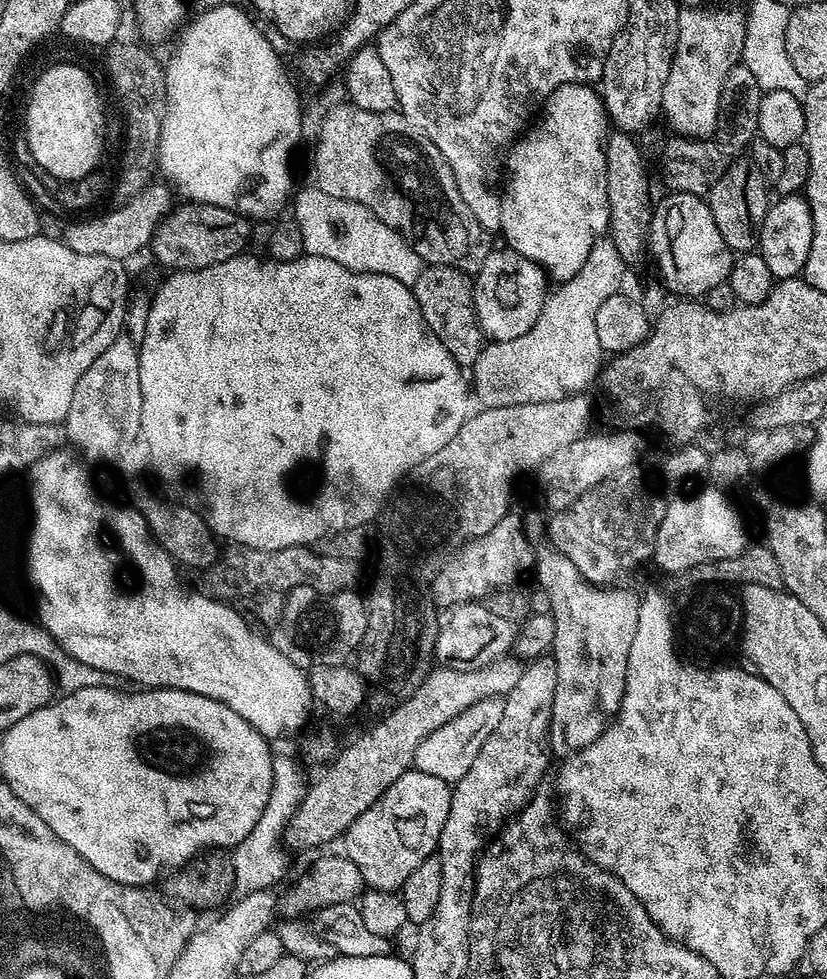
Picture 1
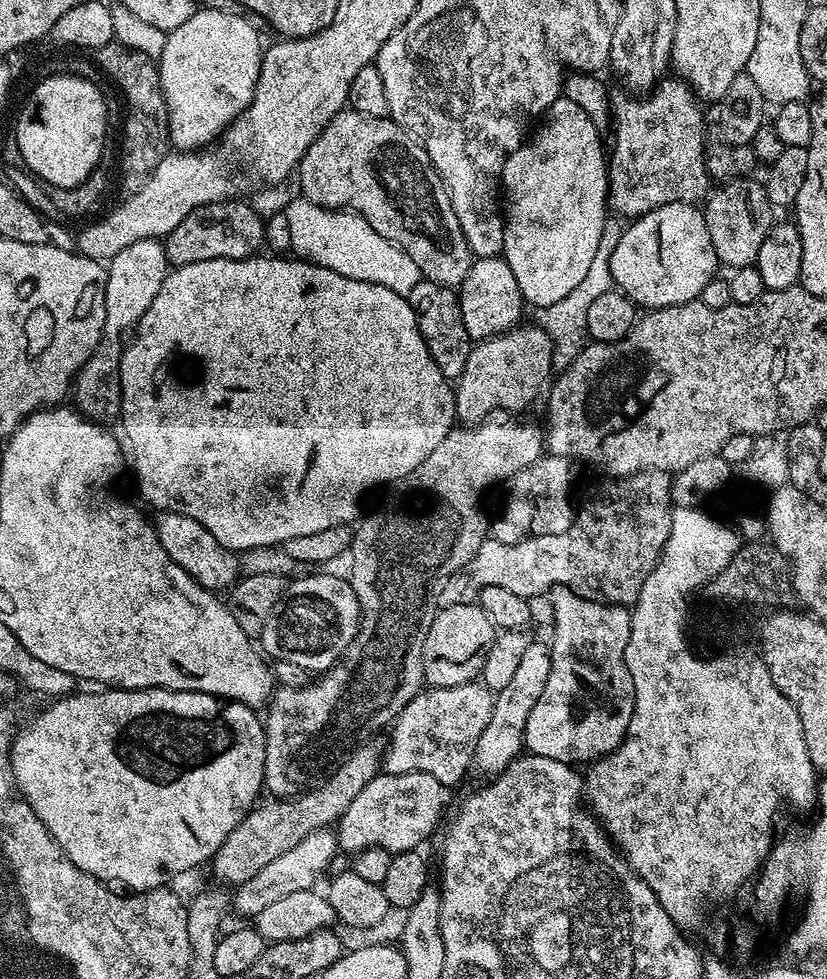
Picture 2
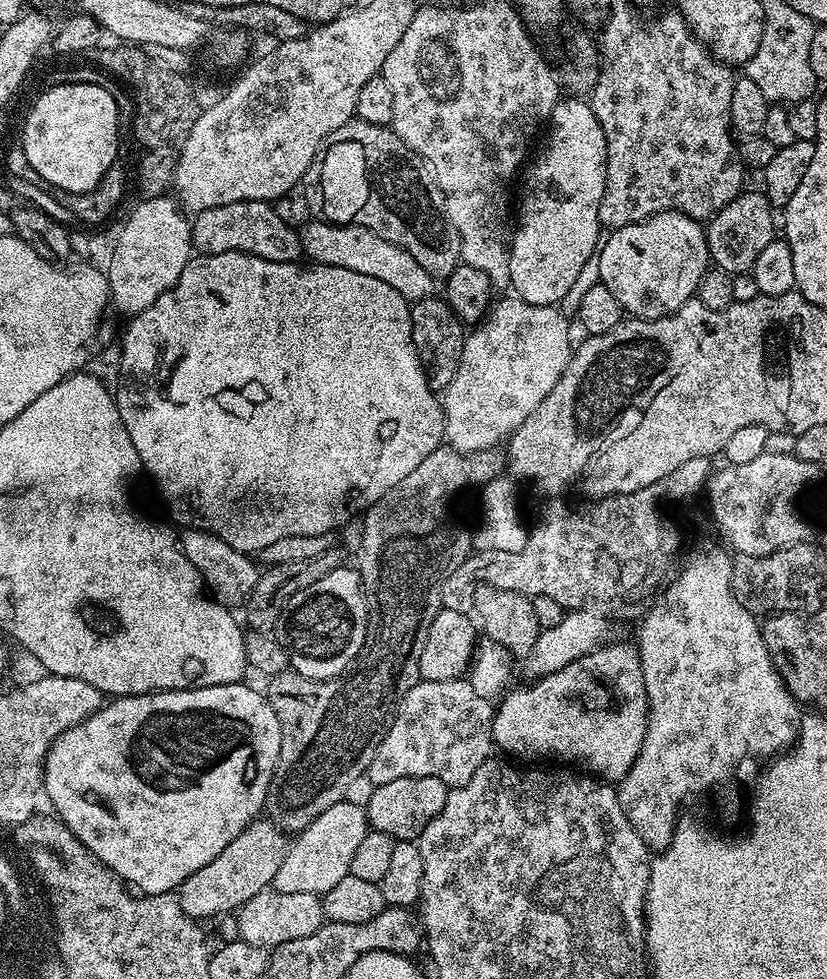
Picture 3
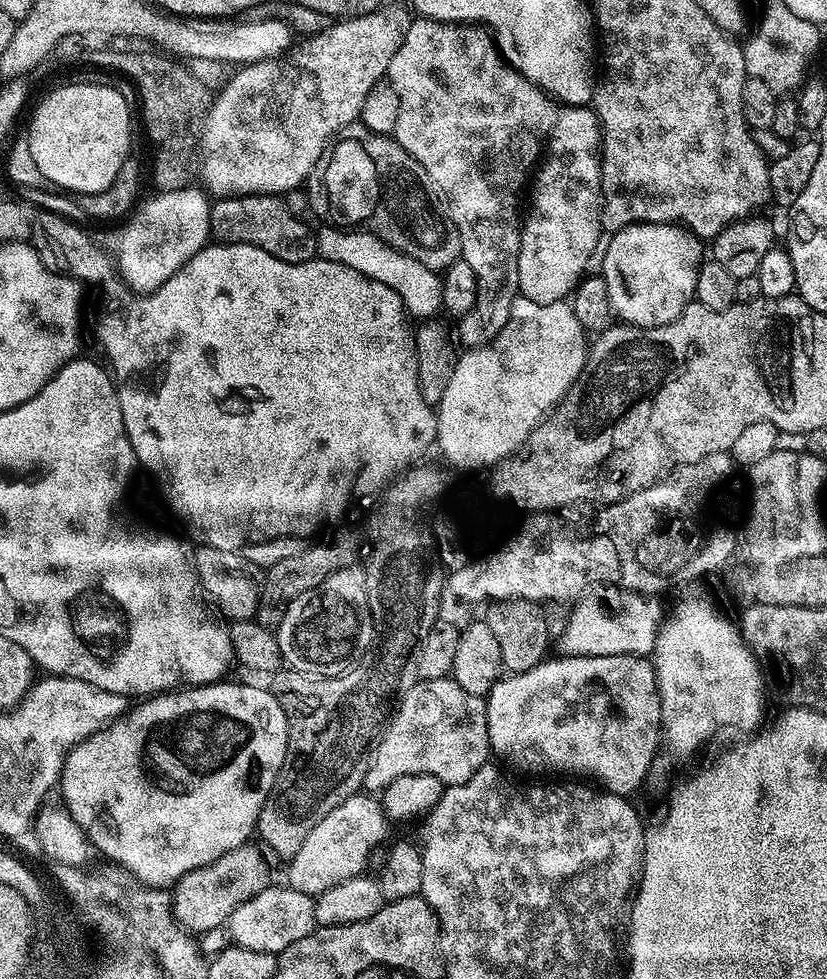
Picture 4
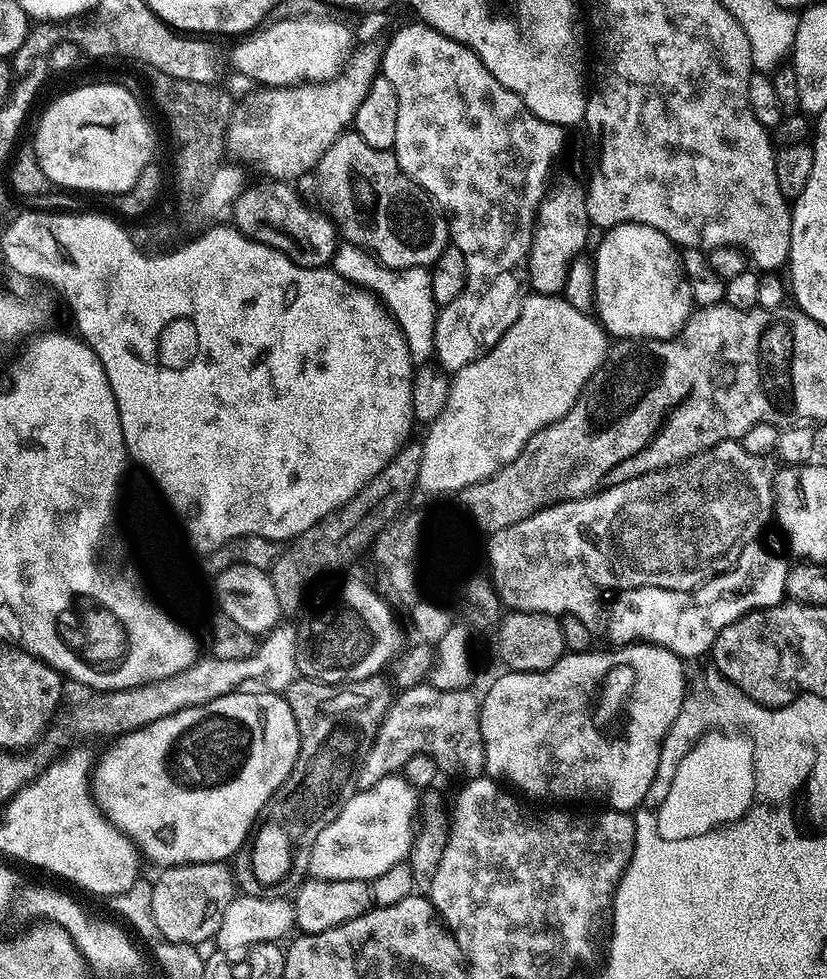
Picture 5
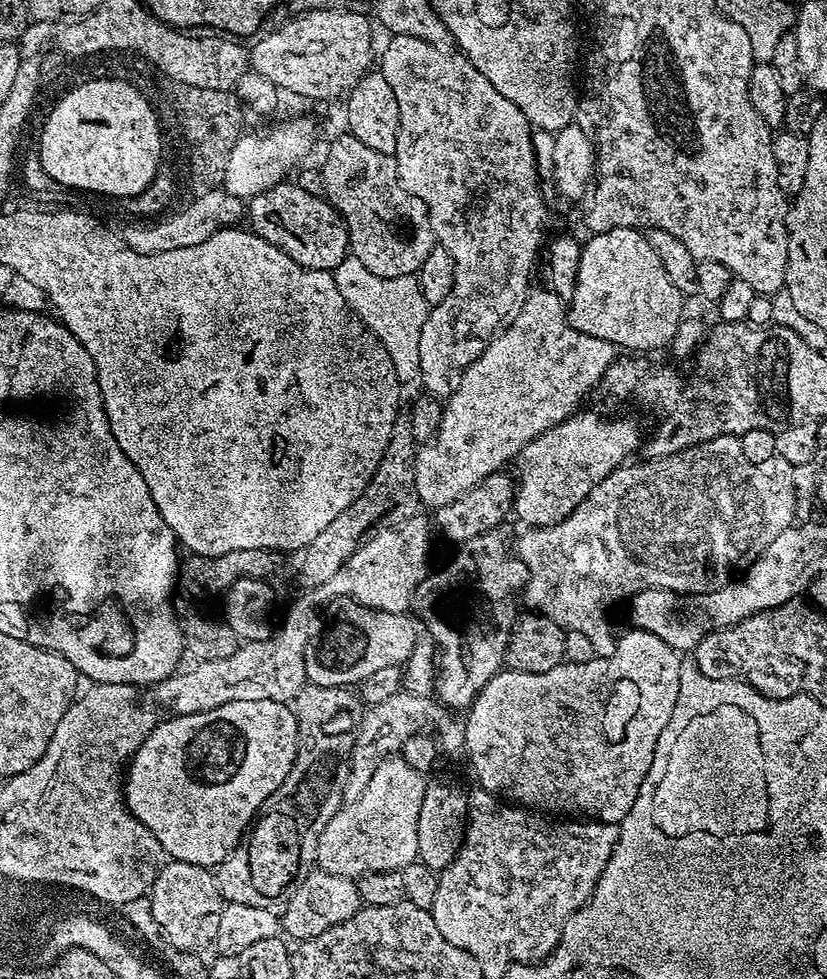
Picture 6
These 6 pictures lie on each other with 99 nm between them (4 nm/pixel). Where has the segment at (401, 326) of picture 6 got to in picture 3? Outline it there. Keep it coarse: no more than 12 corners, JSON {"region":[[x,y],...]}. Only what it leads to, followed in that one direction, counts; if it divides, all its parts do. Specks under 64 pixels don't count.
{"region":[[312,218],[300,232],[311,263],[394,286],[410,302],[434,277],[406,250],[357,224]]}

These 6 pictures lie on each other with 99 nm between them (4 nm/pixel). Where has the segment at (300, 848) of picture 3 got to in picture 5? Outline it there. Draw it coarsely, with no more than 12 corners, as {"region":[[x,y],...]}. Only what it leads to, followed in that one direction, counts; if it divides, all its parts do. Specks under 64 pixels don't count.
{"region":[[393,774],[314,838],[313,880],[367,880],[412,845],[418,792]]}

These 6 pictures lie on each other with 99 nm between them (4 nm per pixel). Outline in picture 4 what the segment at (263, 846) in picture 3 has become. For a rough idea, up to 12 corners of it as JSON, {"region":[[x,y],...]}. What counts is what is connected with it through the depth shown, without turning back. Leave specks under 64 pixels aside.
{"region":[[252,844],[188,871],[173,916],[208,932],[255,899],[268,868]]}

